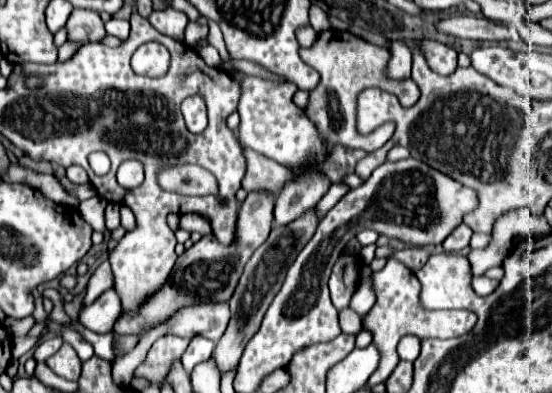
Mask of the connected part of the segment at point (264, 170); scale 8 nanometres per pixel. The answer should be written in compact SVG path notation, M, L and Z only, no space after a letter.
M243 147L243 155L247 159L247 173L243 177L243 187L247 191L267 189L277 193L285 185L285 181L295 177L291 169L285 169L283 165L277 165L275 161L261 157L261 153L253 153L253 149Z

